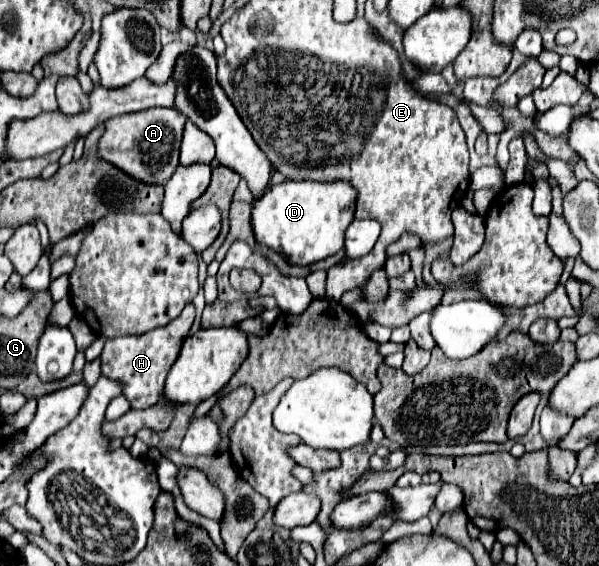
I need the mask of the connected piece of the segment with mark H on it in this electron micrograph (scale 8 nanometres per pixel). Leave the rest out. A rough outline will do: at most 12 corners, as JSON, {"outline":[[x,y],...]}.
{"outline":[[190,303],[164,327],[106,341],[100,375],[132,409],[164,395],[188,337]]}

